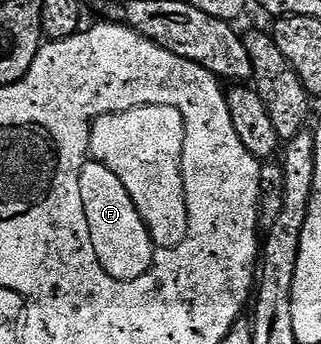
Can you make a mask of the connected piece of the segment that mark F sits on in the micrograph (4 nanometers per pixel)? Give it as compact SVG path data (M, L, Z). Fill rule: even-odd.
M92 159L88 160L87 164L84 162L80 166L78 180L79 192L88 226L91 226L91 229L93 229L91 233L99 237L97 243L105 245L105 247L101 247L101 251L103 251L101 261L117 277L129 279L129 277L139 275L147 267L147 263L149 263L149 242L151 239L150 233L142 221L142 216L139 215L138 209L134 207L134 201L127 194L127 189L123 183L119 182L119 177L110 168ZM111 239L115 239L113 241L115 251L117 251L117 245L119 245L119 251L125 251L127 257L123 257L123 259L121 257L111 257L111 259L105 257L105 251L109 251Z

